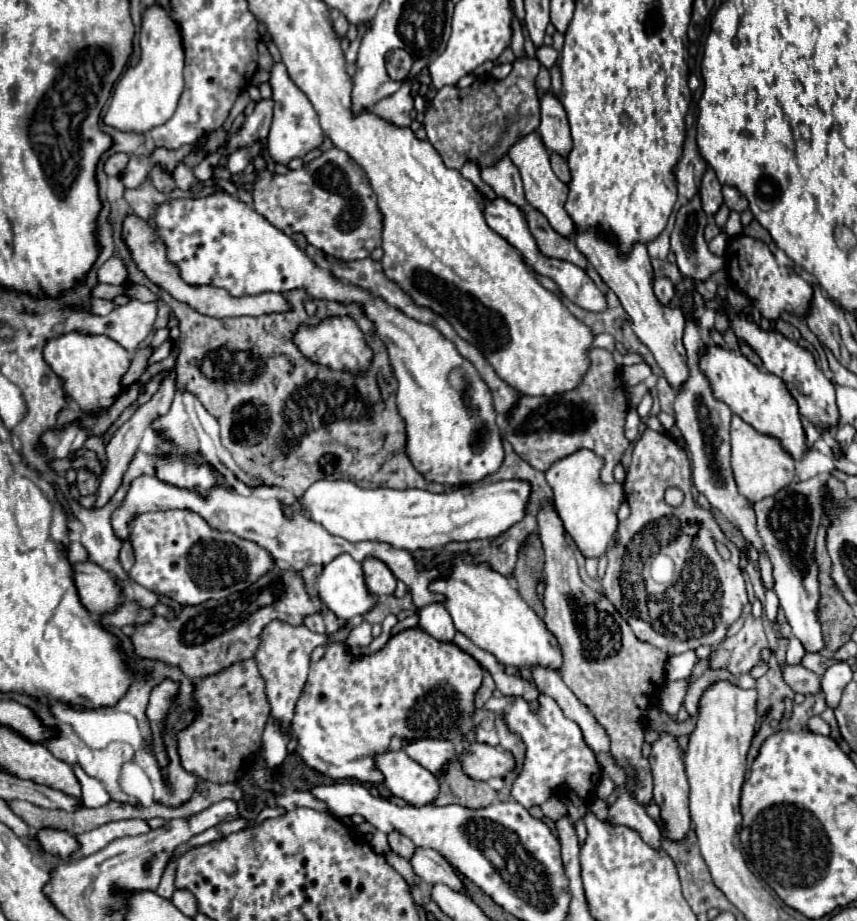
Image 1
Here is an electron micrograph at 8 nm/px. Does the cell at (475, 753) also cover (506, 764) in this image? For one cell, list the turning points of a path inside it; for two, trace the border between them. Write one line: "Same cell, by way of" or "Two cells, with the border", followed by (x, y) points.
Same cell, by way of (506, 762)

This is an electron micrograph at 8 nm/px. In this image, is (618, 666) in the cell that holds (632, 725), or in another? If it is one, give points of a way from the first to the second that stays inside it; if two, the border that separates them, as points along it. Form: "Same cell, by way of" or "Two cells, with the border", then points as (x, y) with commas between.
Same cell, by way of (620, 700)

